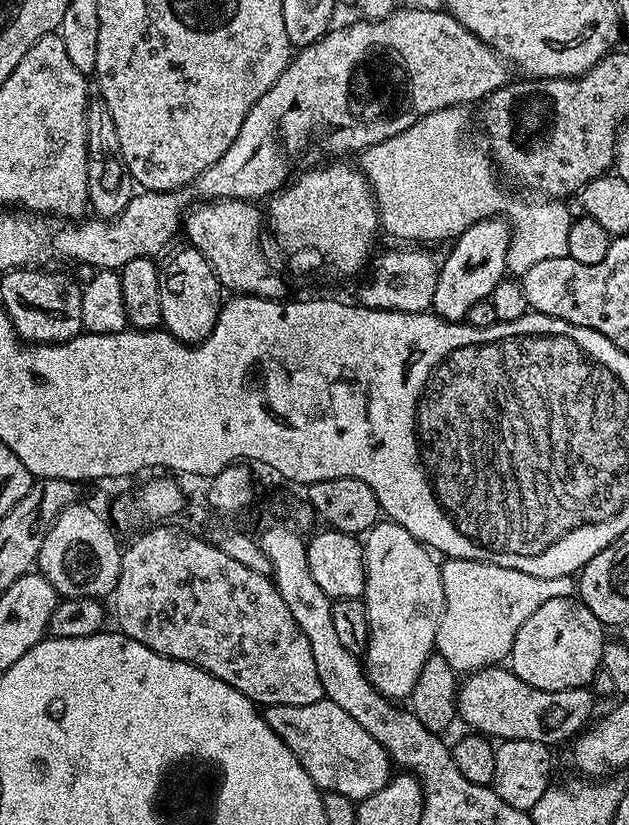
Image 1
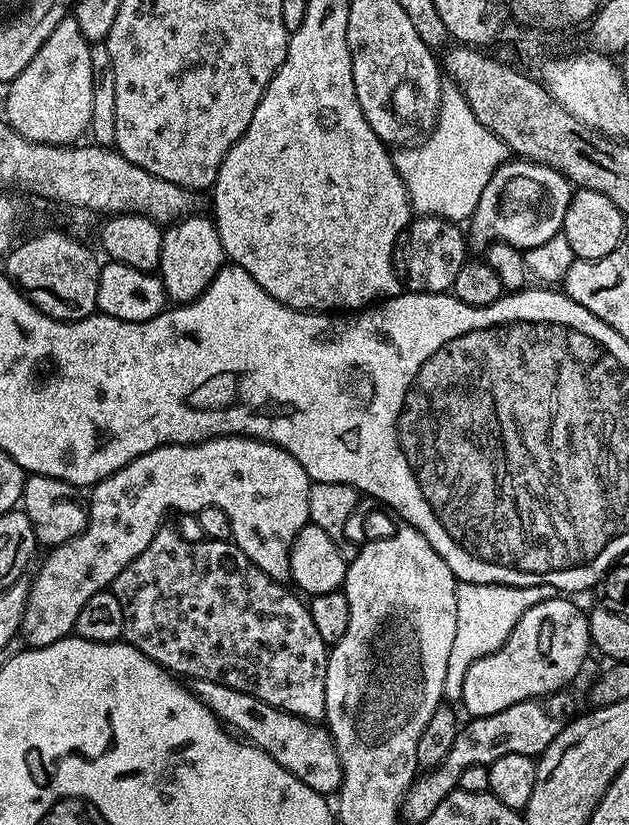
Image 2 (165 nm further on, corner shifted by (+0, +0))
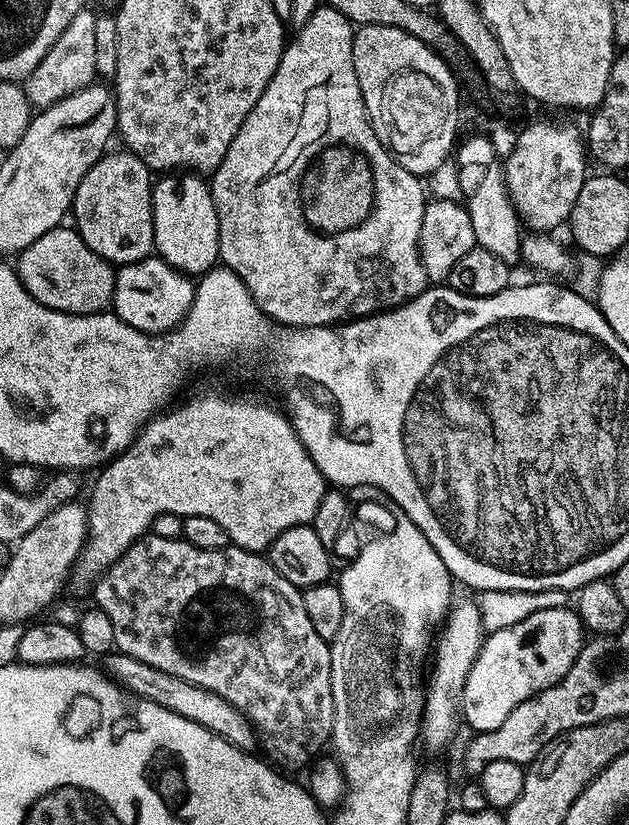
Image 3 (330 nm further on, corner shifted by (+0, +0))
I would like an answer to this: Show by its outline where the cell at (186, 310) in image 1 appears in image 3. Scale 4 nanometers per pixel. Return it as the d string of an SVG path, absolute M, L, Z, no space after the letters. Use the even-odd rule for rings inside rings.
M164 174L152 185L152 225L154 248L171 268L199 278L220 259L218 214L207 179L196 174Z

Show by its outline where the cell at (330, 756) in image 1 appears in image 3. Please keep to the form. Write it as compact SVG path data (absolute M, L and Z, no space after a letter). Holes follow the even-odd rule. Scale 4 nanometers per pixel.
M113 651L103 657L102 664L104 664L103 671L109 680L119 684L126 691L133 692L135 696L154 702L158 706L166 706L166 710L174 714L182 714L182 718L190 718L190 722L198 722L198 726L218 734L236 748L252 750L257 747L258 738L248 720L213 692L202 690L180 678L174 678L174 674L166 674L166 670L146 666L146 662L138 662L138 658L130 658L124 652Z

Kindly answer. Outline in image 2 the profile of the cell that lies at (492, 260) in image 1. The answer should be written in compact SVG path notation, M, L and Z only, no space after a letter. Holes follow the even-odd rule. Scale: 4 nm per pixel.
M509 159L486 182L486 190L482 190L482 198L478 198L478 206L467 225L467 235L473 245L499 242L521 250L542 246L542 242L561 235L573 191L572 181L558 170L533 160Z

